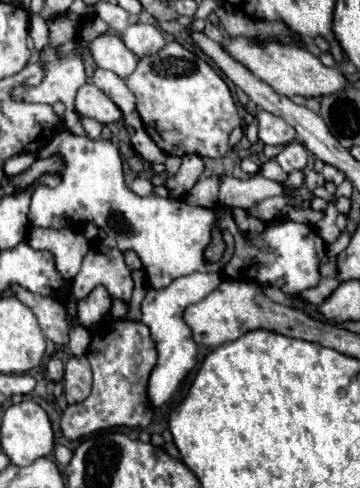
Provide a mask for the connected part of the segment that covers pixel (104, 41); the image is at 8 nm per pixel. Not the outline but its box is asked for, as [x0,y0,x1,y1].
[90,34,138,78]

